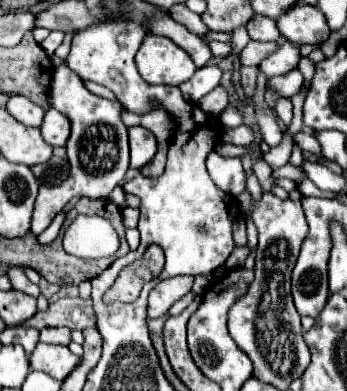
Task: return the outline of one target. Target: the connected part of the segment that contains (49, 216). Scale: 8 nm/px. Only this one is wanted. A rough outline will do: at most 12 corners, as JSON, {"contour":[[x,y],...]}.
{"contour":[[58,65],[52,107],[72,123],[70,175],[41,185],[40,235],[74,197],[106,199],[128,171],[120,105]]}

